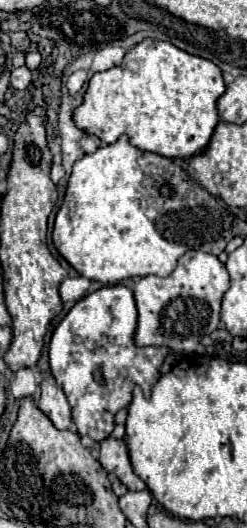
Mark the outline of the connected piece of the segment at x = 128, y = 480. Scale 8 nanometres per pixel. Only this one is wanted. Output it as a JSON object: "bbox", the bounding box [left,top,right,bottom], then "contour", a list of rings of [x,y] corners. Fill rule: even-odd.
{"bbox":[99,436,147,490],"contour":[[[113,436],[103,440],[99,462],[107,472],[115,474],[129,490],[145,490],[147,488],[147,484],[133,472],[129,448],[127,448],[125,440],[117,440]]]}

